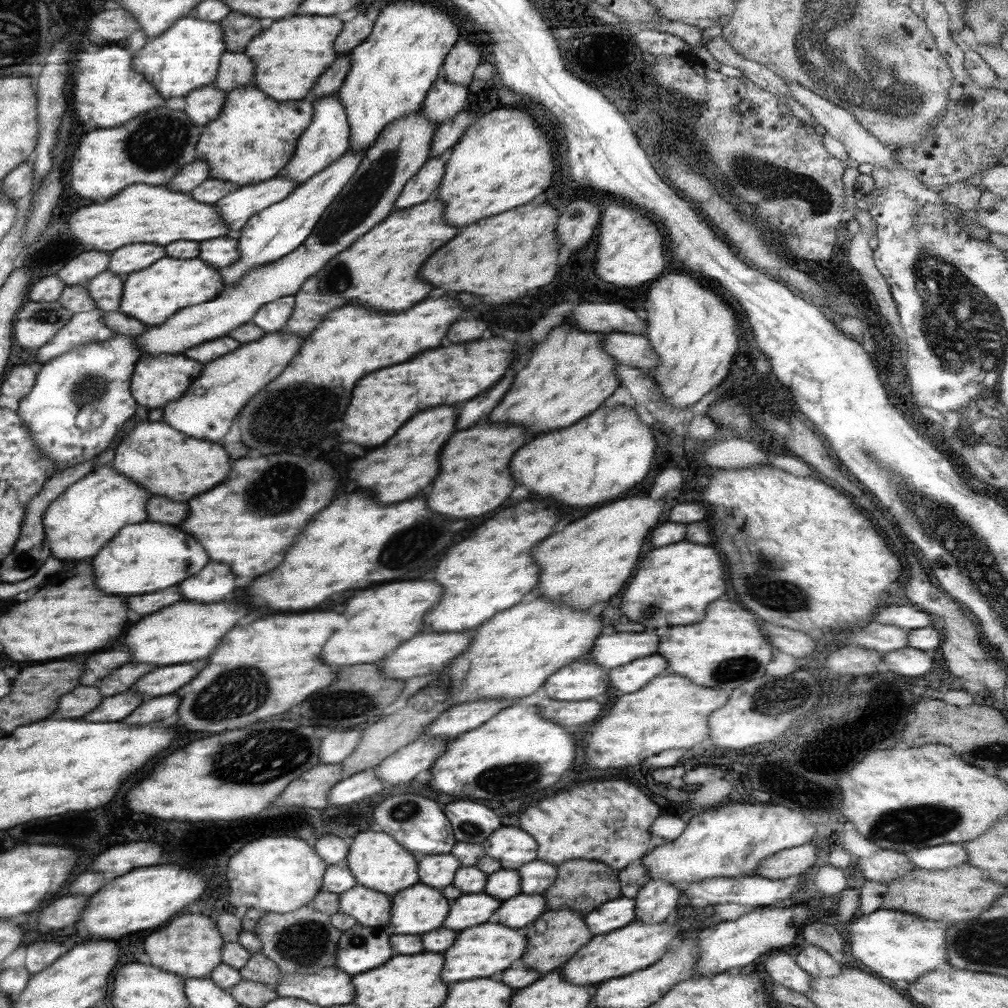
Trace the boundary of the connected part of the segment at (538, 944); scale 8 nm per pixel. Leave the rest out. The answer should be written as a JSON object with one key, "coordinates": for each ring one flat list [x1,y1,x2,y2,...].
{"coordinates":[[570,909,546,910,538,920,530,922,530,926,526,928,528,948,522,958,524,958,526,966,534,968,540,974,546,974,546,972,560,968,567,960,570,960,592,940,593,935,586,924,585,917,579,912]]}

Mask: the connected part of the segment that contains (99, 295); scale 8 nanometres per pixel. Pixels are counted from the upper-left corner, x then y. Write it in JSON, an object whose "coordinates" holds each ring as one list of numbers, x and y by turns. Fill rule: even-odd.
{"coordinates":[[104,272,96,276,88,284,88,293,103,311,118,310,122,298,122,284,126,276,116,276,112,272]]}

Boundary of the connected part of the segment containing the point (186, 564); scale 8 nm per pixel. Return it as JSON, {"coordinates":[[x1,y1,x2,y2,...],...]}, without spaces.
{"coordinates":[[160,522,127,524,93,559,102,588,116,596,136,596,170,588,200,572,210,562,206,550,194,536]]}

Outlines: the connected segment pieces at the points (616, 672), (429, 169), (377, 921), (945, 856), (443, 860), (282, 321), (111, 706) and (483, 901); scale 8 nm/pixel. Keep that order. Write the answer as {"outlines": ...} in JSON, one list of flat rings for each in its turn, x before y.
{"outlines":[[[656,654,656,656,650,655,634,660,622,668,612,668,608,676,612,682,612,688,622,690,624,694,630,694,630,692,642,690,652,678,666,672,668,672,666,660,662,658,662,655]],[[446,156,428,159,424,166,405,184,396,199,395,208,401,211,433,198,446,170]],[[357,884,339,894,339,912,352,916,364,926,384,926,390,922,390,902,390,896]],[[942,844,934,848,920,848,903,852,908,858,924,870,948,870,952,866,968,864,968,853,960,844]],[[452,854,426,856,424,860,418,862,420,882,430,884,432,888,444,888,444,886,450,886,458,868,460,868,458,858,454,858]],[[284,296,261,307,257,314,253,315,253,323,266,333,281,331,287,326,295,307,296,296]],[[128,690,124,694,116,694,116,696,108,696,102,700,102,704,90,712,88,716,84,716,84,720,124,720,126,716,130,716,146,698,134,690]],[[464,894,452,906,446,918,446,928,464,930,470,926,478,926,490,922,502,902,488,894]]]}

